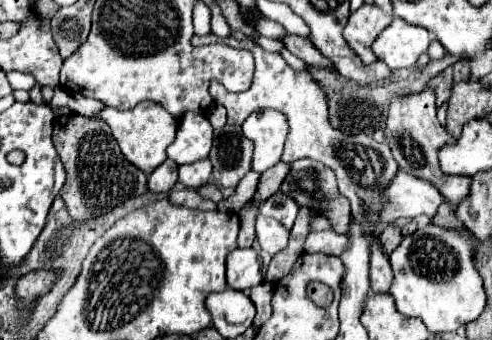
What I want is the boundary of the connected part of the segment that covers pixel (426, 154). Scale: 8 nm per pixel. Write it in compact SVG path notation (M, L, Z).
M425 89L425 91L415 93L415 95L393 97L389 101L389 115L387 115L387 121L385 121L385 141L391 147L391 153L393 153L395 161L397 161L397 165L399 165L399 169L433 183L439 189L439 193L451 205L461 203L469 195L471 179L443 175L441 169L439 169L437 151L445 143L451 143L453 137L437 121L437 107L435 107L435 93L433 93L433 89Z

